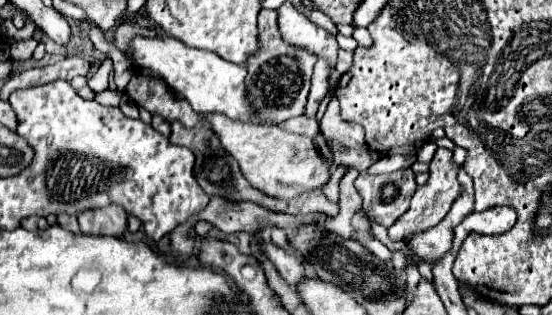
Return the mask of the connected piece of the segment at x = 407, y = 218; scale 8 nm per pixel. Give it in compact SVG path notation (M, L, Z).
M438 148L430 162L430 178L424 186L418 186L412 204L408 208L408 212L404 216L400 216L388 230L388 236L396 242L408 242L408 238L412 238L416 232L426 232L430 228L434 228L450 210L450 206L454 204L454 200L460 196L462 186L458 182L459 165L456 165L453 160L453 151L446 148Z

